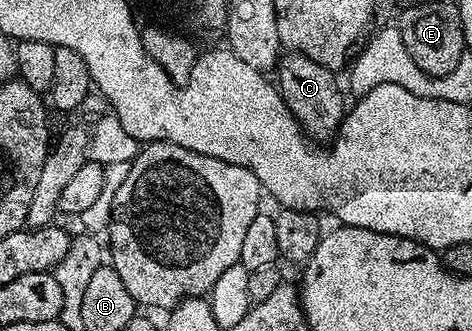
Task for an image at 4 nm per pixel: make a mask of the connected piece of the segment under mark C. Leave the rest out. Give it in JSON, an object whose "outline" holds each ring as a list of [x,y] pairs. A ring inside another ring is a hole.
{"outline":[[[291,51],[281,56],[274,70],[274,84],[280,90],[286,107],[294,115],[300,128],[316,143],[331,142],[346,116],[346,93],[341,82],[340,85],[336,82],[336,77],[337,74],[322,67],[322,63],[314,63],[314,59]]]}

